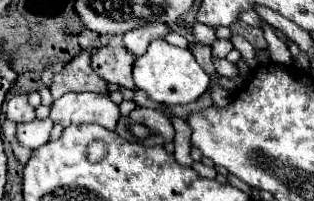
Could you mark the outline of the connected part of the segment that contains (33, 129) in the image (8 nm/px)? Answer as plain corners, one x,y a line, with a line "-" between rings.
34,119
30,123
20,123
16,131
16,139
26,149
38,149
40,145
48,143
52,125
54,123
50,119

